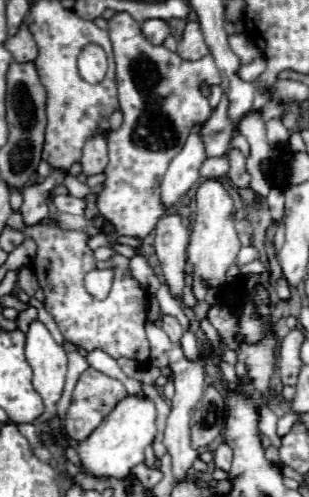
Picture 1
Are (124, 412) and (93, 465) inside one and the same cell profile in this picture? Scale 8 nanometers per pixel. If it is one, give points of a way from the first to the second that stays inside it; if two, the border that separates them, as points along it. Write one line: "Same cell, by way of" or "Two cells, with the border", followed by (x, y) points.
Same cell, by way of (125, 444)

